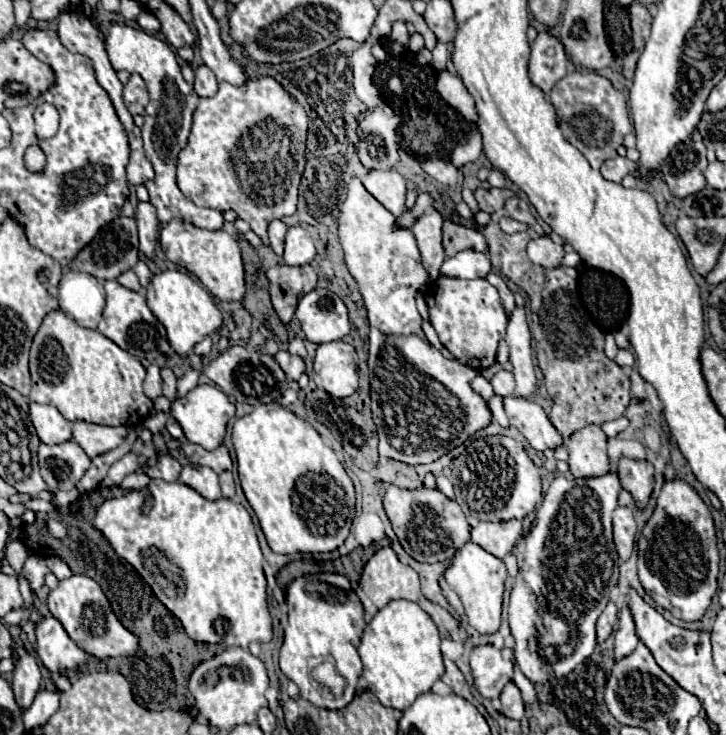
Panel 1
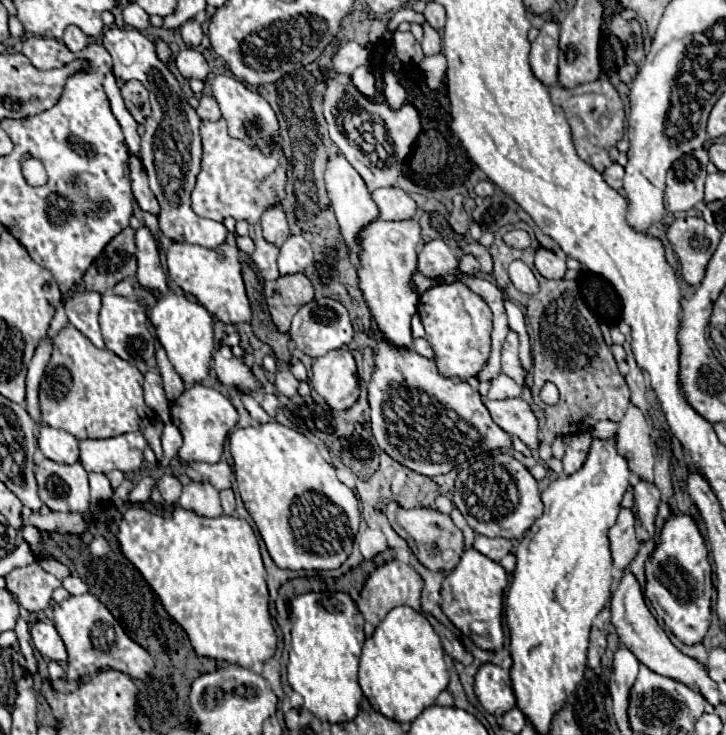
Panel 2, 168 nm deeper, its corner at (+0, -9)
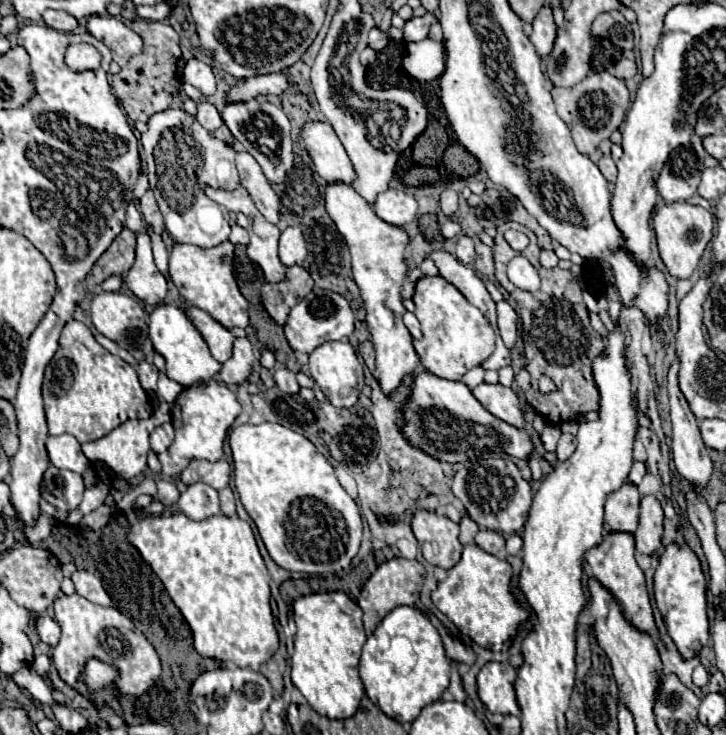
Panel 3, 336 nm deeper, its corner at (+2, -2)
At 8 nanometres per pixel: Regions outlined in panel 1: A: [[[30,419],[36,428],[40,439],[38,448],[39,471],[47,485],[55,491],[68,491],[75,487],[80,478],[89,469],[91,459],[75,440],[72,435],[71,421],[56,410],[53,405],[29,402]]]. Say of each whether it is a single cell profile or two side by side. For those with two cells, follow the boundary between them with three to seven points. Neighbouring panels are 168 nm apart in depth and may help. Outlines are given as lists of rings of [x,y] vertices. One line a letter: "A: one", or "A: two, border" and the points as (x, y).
A: two, border (72, 440), (54, 444), (41, 443)

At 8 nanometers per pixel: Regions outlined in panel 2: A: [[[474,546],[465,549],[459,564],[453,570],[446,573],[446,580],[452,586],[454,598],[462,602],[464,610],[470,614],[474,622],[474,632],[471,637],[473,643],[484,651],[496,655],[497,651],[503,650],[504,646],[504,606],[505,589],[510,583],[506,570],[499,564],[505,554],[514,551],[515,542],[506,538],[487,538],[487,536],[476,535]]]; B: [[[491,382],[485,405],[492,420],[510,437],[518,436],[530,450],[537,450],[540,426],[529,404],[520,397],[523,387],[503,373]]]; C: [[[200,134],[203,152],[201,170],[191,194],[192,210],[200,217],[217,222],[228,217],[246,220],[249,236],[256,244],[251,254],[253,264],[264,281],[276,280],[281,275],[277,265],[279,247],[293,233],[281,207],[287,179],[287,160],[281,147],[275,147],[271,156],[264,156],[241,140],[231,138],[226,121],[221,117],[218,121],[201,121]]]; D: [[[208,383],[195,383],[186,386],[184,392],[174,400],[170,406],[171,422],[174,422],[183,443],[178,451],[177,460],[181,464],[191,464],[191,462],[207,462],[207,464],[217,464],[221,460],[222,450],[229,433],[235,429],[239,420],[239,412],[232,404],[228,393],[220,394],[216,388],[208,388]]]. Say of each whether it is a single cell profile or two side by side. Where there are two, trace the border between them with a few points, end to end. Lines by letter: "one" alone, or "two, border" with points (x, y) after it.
A: two, border (473, 548), (486, 556), (498, 562)
B: two, border (519, 397), (503, 397), (487, 399)
C: two, border (280, 205), (271, 205), (260, 217), (262, 236), (278, 247)
D: one

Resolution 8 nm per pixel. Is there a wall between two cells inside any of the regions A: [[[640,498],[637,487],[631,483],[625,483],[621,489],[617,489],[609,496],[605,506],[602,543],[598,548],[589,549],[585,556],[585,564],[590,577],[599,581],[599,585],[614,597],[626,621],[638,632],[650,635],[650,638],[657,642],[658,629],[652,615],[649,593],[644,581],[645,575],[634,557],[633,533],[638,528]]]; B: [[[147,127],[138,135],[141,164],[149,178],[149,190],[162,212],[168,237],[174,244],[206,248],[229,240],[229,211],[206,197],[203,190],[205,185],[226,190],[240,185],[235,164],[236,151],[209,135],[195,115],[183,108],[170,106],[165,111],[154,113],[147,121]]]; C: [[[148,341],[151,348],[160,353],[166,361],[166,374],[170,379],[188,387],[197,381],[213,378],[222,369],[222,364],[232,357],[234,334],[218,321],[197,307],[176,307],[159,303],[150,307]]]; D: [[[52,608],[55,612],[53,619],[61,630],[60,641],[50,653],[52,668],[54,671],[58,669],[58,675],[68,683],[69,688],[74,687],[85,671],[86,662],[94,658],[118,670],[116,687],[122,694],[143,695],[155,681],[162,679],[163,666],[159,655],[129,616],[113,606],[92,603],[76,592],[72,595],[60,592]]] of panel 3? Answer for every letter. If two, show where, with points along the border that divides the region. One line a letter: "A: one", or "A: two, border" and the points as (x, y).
A: two, border (603, 534), (610, 532), (629, 532), (632, 534)
B: one
C: two, border (185, 309), (187, 316), (200, 333), (210, 353), (221, 364)
D: one

